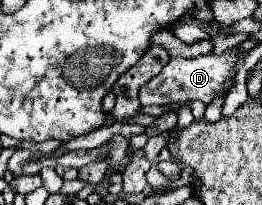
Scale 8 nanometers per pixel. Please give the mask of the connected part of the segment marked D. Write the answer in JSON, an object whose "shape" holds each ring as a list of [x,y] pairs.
{"shape":[[[228,50],[222,56],[206,54],[196,58],[172,58],[158,76],[154,76],[148,84],[140,88],[140,104],[170,104],[170,102],[186,102],[186,100],[200,100],[204,104],[210,104],[214,94],[220,90],[228,90],[232,86],[232,74],[234,74],[234,62],[238,54],[236,50]]]}

